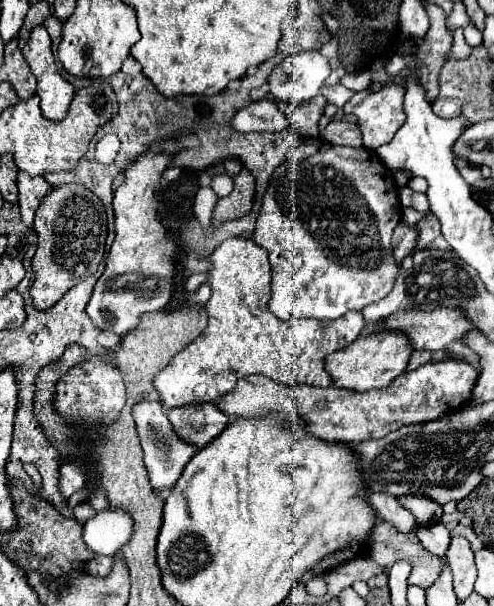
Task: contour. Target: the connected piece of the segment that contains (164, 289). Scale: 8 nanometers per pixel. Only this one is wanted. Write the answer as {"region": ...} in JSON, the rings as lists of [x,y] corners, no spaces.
{"region":[[[146,150],[126,166],[122,182],[114,190],[116,242],[108,252],[106,270],[98,278],[92,298],[86,304],[86,314],[100,330],[112,330],[118,336],[124,336],[136,326],[140,314],[162,310],[172,296],[176,246],[166,238],[166,230],[156,220],[156,192],[160,188],[160,176],[172,158],[174,152]]]}

